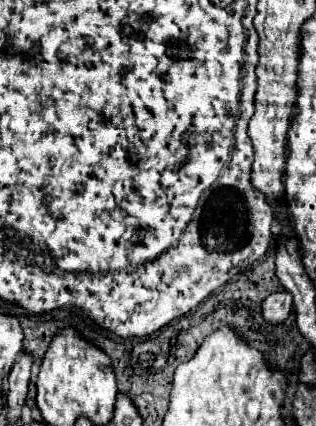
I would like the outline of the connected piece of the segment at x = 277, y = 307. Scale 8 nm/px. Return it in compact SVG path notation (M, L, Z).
M282 290L282 292L276 292L276 294L270 294L264 304L262 304L262 312L264 312L264 318L270 322L270 324L280 324L288 318L288 314L292 312L292 304L294 300L290 298L290 292Z

